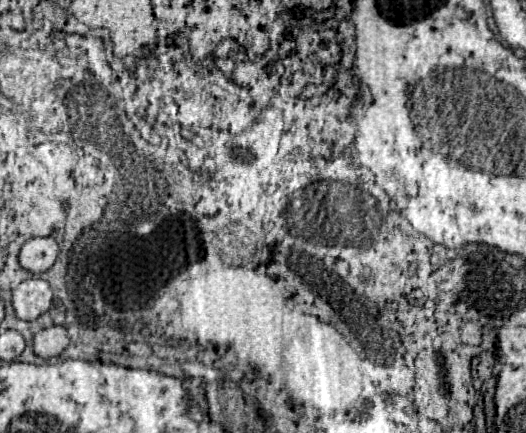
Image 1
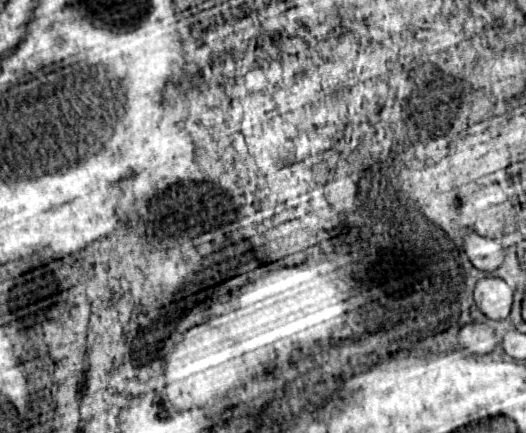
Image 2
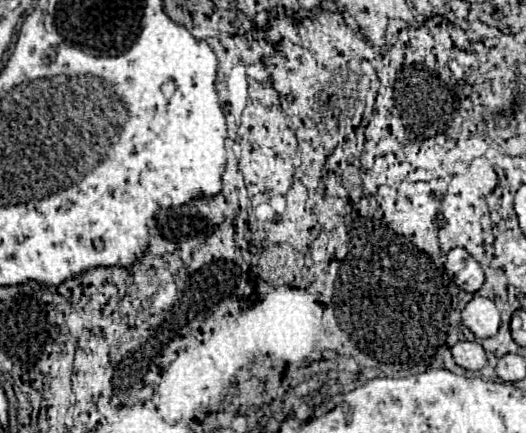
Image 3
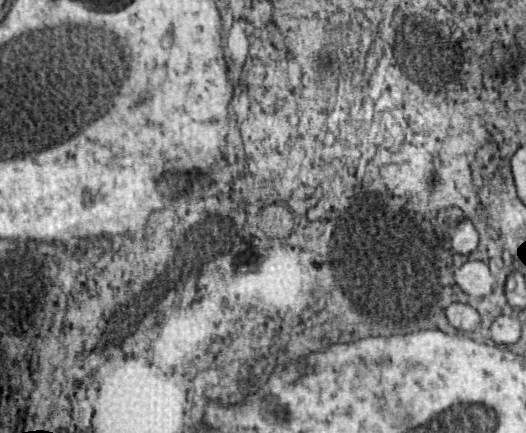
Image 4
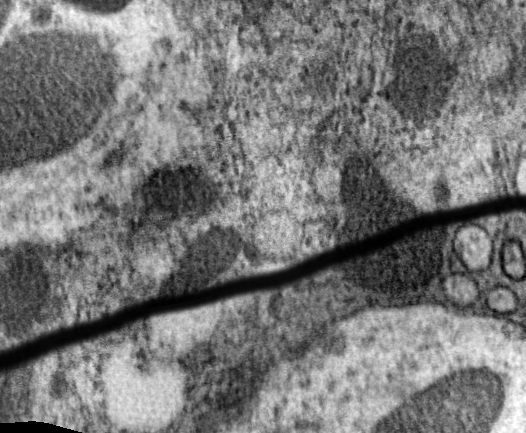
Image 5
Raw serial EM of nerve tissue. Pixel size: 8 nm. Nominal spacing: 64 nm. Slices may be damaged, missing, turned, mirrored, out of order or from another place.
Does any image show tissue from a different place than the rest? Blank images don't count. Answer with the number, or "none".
none

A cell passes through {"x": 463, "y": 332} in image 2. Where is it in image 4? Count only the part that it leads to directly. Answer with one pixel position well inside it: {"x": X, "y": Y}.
{"x": 463, "y": 317}

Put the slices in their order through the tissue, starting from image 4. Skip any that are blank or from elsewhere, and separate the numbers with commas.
4, 3, 5, 2, 1

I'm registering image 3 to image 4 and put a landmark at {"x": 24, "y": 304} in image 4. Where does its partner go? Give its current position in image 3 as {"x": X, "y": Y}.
{"x": 31, "y": 353}

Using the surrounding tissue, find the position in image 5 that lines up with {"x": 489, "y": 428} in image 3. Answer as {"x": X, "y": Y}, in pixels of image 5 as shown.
{"x": 483, "y": 360}

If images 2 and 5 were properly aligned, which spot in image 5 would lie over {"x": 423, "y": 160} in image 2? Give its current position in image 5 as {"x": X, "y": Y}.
{"x": 410, "y": 150}

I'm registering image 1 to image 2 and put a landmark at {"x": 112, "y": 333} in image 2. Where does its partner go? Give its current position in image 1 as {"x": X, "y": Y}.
{"x": 413, "y": 333}

